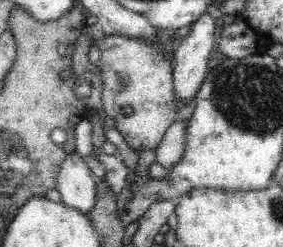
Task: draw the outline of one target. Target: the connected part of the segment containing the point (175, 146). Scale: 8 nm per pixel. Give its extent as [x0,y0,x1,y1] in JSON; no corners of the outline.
[155,120,188,170]

